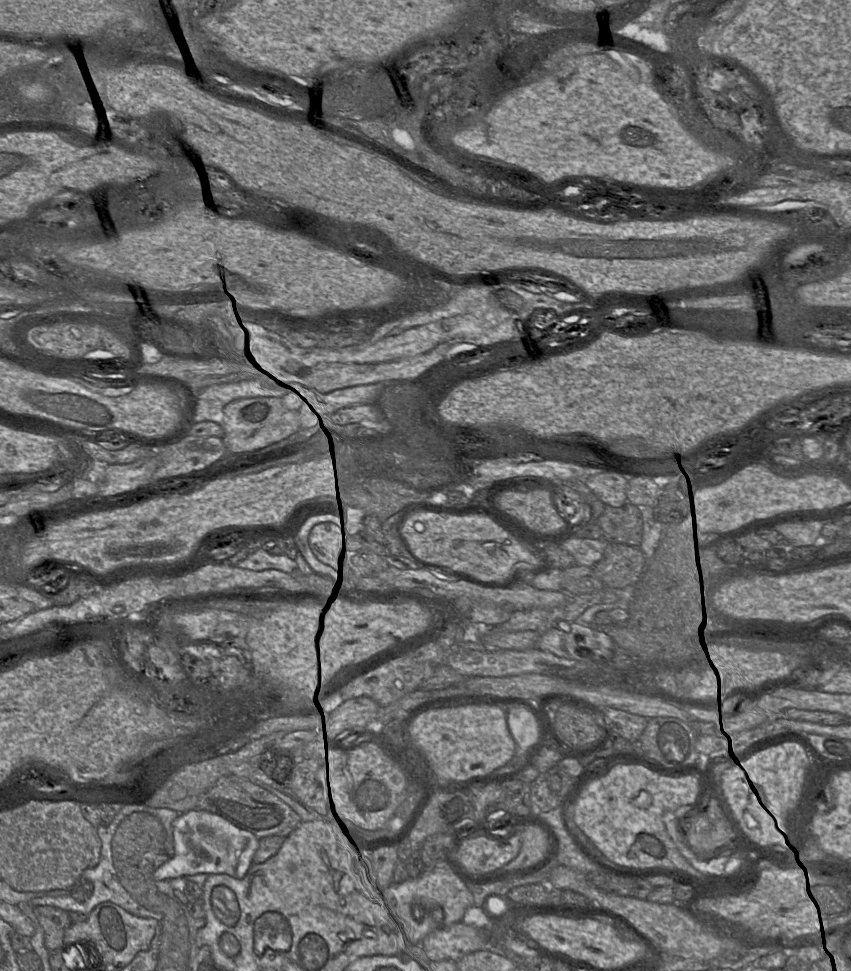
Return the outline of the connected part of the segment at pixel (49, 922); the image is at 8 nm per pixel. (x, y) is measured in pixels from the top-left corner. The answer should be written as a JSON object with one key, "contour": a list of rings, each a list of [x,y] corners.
{"contour":[[[36,906],[34,914],[44,932],[44,945],[50,952],[63,945],[64,933],[72,924],[69,913],[50,906]]]}

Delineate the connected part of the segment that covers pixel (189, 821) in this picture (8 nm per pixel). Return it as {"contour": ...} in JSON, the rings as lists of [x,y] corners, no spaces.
{"contour":[[[192,810],[180,814],[173,822],[174,855],[154,870],[158,880],[189,878],[197,874],[227,875],[244,878],[253,867],[253,859],[259,849],[259,840],[230,820],[204,810]]]}

